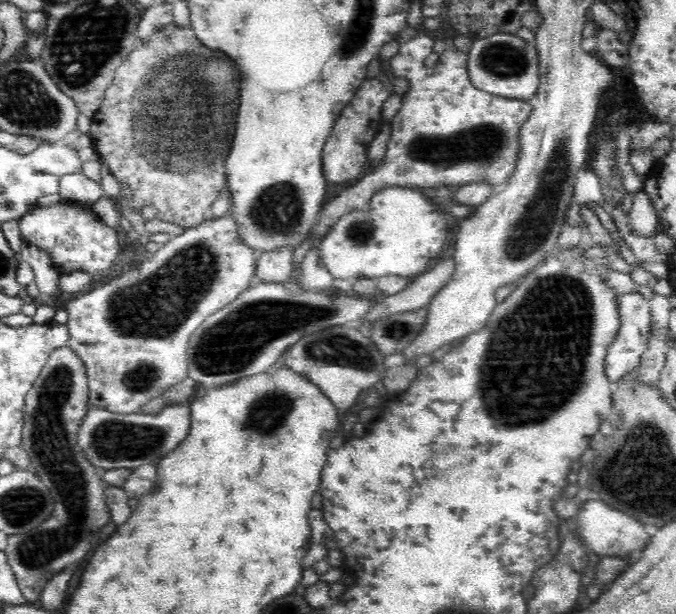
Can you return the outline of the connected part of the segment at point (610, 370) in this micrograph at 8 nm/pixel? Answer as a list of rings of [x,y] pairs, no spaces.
[[[638,289],[632,293],[620,293],[618,299],[618,313],[620,313],[620,328],[614,336],[614,342],[608,346],[604,367],[606,375],[612,384],[618,383],[626,374],[638,370],[641,365],[642,355],[648,350],[648,336],[652,324],[652,311],[648,305],[648,299],[644,299]]]

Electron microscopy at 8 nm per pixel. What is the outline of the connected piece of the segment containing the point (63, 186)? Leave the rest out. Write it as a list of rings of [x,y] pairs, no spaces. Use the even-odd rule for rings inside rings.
[[[76,174],[59,175],[58,194],[63,201],[88,203],[92,207],[100,197],[105,196],[101,184]]]

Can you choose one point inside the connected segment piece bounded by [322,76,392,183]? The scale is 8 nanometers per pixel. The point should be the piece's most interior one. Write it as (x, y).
(346, 151)

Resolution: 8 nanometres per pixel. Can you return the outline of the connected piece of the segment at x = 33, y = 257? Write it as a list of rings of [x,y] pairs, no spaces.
[[[24,242],[18,254],[19,260],[24,260],[32,267],[34,271],[34,280],[43,295],[52,295],[57,300],[63,300],[63,293],[60,291],[58,284],[59,279],[55,276],[56,268],[52,257],[48,252],[40,250],[38,246]]]

